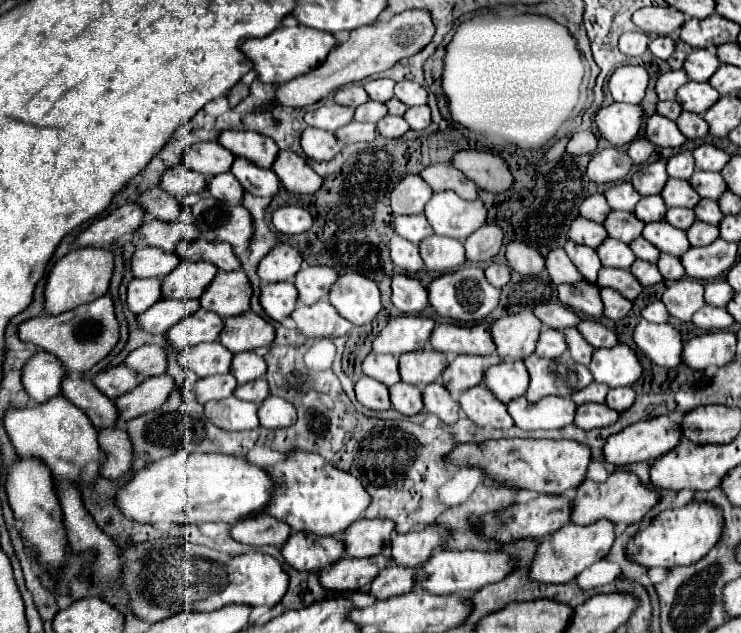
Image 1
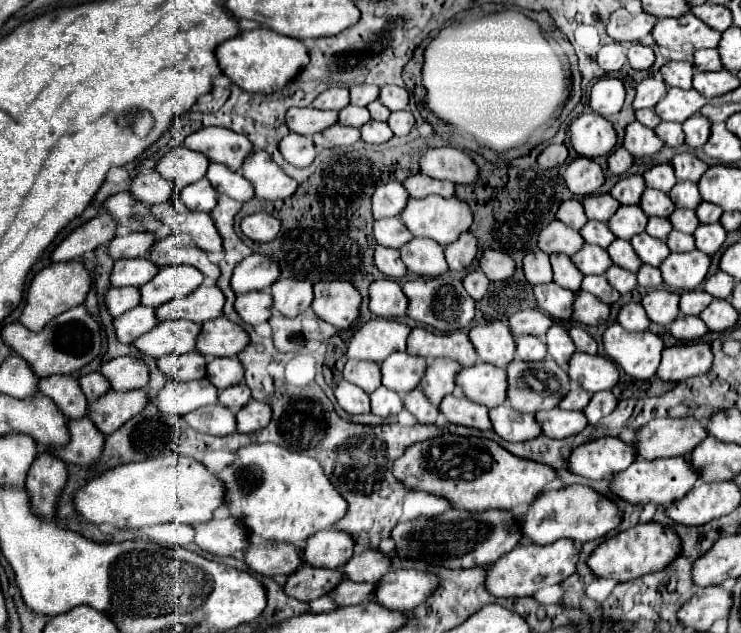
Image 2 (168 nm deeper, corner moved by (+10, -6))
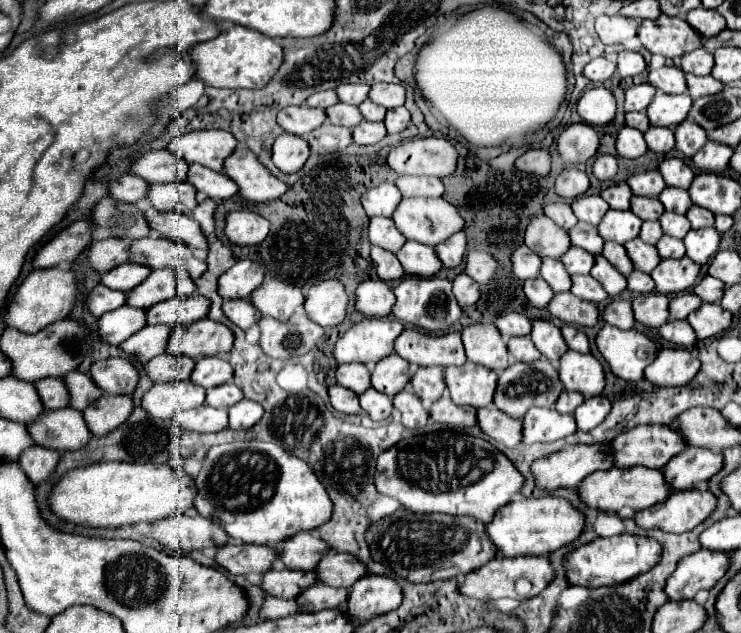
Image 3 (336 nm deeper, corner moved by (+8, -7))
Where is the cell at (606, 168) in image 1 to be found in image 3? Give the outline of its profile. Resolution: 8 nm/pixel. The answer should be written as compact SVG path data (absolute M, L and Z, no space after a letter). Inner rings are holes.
M568 166L562 170L562 174L556 178L556 194L568 200L574 200L582 196L590 188L590 178L586 172Z

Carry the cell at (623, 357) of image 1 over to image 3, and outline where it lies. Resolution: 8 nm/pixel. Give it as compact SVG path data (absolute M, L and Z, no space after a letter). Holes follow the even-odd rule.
M568 350L560 360L560 380L568 392L582 392L584 396L602 394L606 380L600 360L592 354Z

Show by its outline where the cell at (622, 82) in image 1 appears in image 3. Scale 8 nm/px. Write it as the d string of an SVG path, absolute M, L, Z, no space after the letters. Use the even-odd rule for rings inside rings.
M604 86L586 90L578 100L578 114L586 124L592 124L592 126L608 124L616 114L614 94Z

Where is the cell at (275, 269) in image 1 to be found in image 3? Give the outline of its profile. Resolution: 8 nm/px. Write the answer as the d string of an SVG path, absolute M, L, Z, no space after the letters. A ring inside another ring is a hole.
M238 260L228 272L224 272L218 280L218 294L224 300L230 298L248 298L250 292L256 290L264 282L266 268L264 264L252 260Z

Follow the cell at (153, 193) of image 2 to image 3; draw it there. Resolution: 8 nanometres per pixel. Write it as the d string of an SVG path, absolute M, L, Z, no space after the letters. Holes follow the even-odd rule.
M126 174L110 184L110 196L116 200L122 200L122 202L140 202L146 198L148 188L150 188L150 184L146 180L142 180L140 176Z

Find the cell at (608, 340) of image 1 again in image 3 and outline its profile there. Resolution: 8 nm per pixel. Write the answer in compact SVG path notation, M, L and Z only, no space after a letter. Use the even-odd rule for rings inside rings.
M562 326L562 336L564 336L564 340L566 340L570 350L584 352L584 354L590 352L588 338L586 338L586 334L580 328L576 328L576 326Z

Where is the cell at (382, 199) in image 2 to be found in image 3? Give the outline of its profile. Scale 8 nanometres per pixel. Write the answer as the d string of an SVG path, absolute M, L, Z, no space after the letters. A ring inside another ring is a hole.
M380 184L362 196L362 206L370 218L392 216L400 200L402 200L402 194L394 184Z

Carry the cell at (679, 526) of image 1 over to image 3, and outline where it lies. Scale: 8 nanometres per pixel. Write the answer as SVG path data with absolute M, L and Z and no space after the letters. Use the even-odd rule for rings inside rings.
M618 534L608 538L596 538L594 542L572 550L566 556L566 576L570 584L586 588L612 586L628 582L634 576L640 576L640 572L648 572L648 568L652 568L656 560L660 560L660 544L656 544L656 540L636 534Z

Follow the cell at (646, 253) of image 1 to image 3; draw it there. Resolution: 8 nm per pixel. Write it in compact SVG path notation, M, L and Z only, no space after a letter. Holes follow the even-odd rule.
M606 242L604 244L604 250L602 250L602 256L618 268L620 274L628 276L632 270L634 270L634 264L632 260L628 260L628 254L626 254L626 248L622 244L612 244L612 242Z

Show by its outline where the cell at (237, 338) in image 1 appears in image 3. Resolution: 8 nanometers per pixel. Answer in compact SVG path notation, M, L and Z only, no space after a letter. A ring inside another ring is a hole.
M204 318L194 322L186 330L186 334L182 326L182 336L180 336L180 328L176 328L172 332L168 352L176 356L190 356L192 360L200 360L202 356L228 354L232 350L232 344L234 344L234 334L226 324Z

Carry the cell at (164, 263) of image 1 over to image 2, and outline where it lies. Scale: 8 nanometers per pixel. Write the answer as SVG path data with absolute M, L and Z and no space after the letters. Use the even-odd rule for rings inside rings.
M120 259L114 261L114 269L110 275L112 287L142 287L158 273L158 267L148 259Z

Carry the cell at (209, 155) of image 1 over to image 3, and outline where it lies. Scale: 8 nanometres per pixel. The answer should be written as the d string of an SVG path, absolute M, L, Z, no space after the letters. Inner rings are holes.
M154 150L138 158L132 164L130 172L136 176L142 176L148 184L180 182L180 180L186 180L188 164L178 156L172 156L172 152L168 150Z

